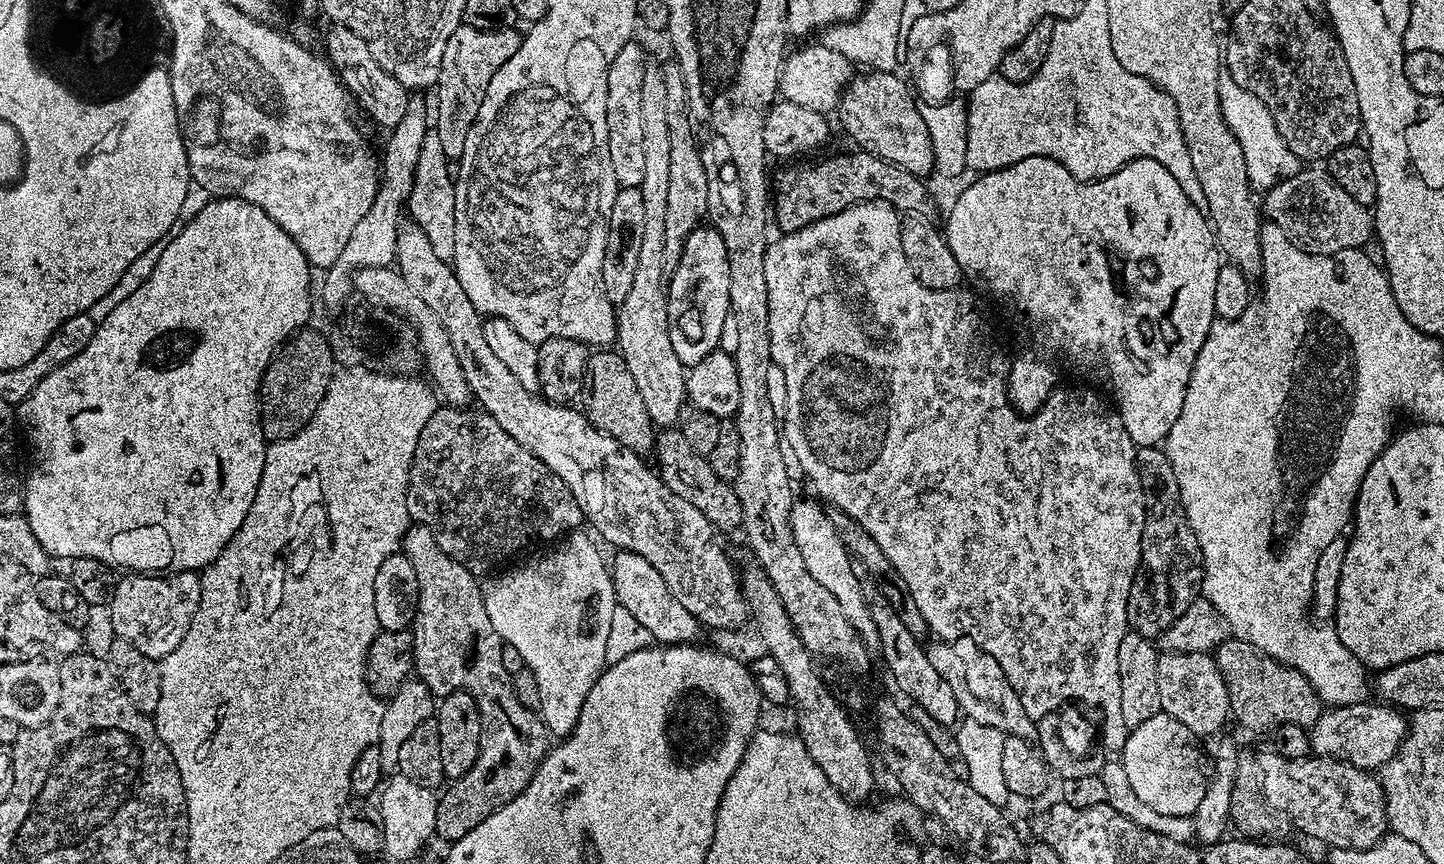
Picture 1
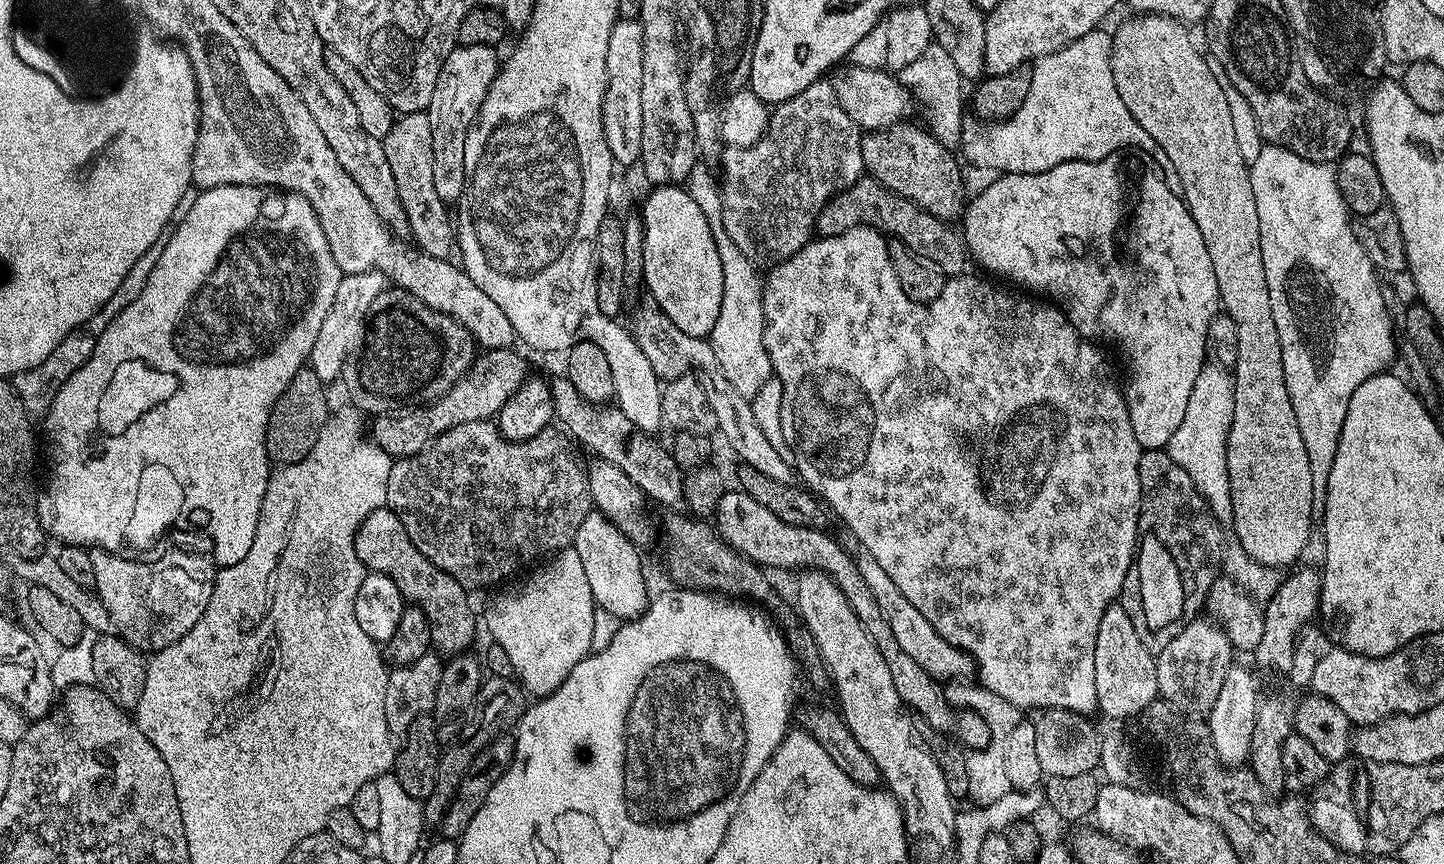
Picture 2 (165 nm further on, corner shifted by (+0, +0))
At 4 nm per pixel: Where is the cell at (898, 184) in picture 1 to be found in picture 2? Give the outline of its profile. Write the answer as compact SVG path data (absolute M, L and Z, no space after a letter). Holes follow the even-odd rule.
M861 178L834 196L818 214L815 231L820 236L837 236L846 234L851 228L863 227L877 228L879 232L900 240L945 277L965 275L967 268L964 267L970 264L970 253L959 231L951 232L945 221L906 198L894 195L889 188L884 188L871 178Z

